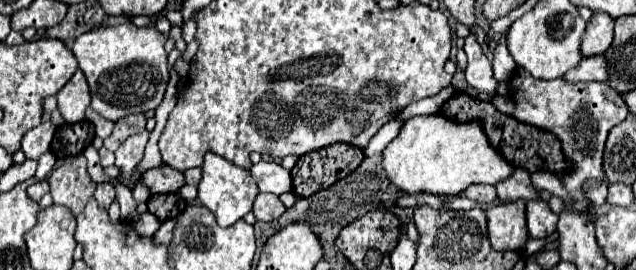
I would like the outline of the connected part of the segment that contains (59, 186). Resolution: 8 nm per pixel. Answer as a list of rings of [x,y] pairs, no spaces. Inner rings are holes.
[[[76,155],[66,163],[58,165],[50,177],[50,195],[56,205],[66,205],[74,215],[78,215],[88,199],[96,191],[96,183],[86,171],[86,157]]]

